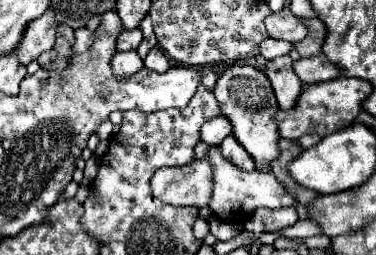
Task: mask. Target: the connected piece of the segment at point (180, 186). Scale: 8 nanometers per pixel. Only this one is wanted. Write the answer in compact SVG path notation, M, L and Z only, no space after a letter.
M193 160L185 166L161 168L151 178L153 196L171 206L209 206L213 194L211 164L205 160Z

